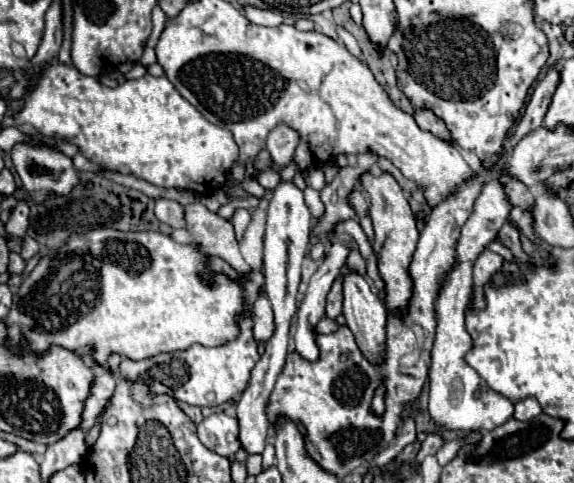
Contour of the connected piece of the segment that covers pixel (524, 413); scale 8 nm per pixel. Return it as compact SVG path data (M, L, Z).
M526 398L524 402L518 402L514 406L514 418L516 420L522 420L522 422L528 422L532 418L536 418L540 414L540 404L536 402L536 398Z

